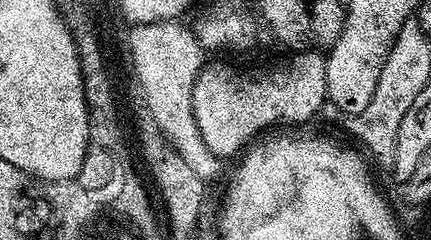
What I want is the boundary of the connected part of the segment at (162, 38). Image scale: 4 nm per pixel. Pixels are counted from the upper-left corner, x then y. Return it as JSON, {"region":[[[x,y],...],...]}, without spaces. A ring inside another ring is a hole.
{"region":[[[179,20],[155,21],[149,25],[132,25],[128,33],[128,45],[132,48],[132,69],[136,72],[136,81],[144,92],[144,101],[148,104],[147,116],[164,133],[171,143],[186,159],[194,175],[211,179],[216,173],[218,158],[202,143],[198,123],[194,119],[192,106],[192,88],[196,76],[205,64],[206,50],[196,38],[195,32],[188,29]]]}

